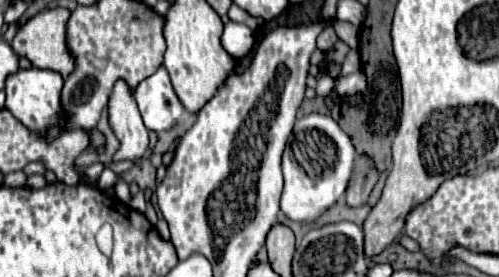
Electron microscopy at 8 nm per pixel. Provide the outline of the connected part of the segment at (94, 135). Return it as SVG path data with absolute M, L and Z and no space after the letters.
M91 128L91 130L87 130L87 134L89 134L89 148L93 148L97 154L105 152L105 136L103 136L103 132L99 132L97 128Z

